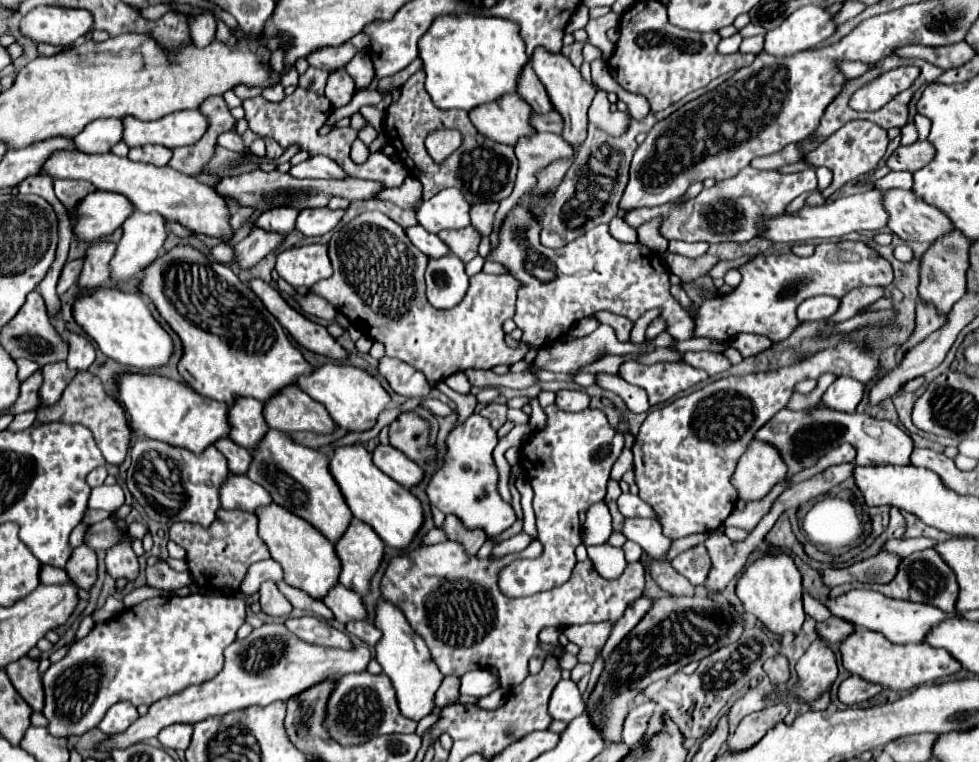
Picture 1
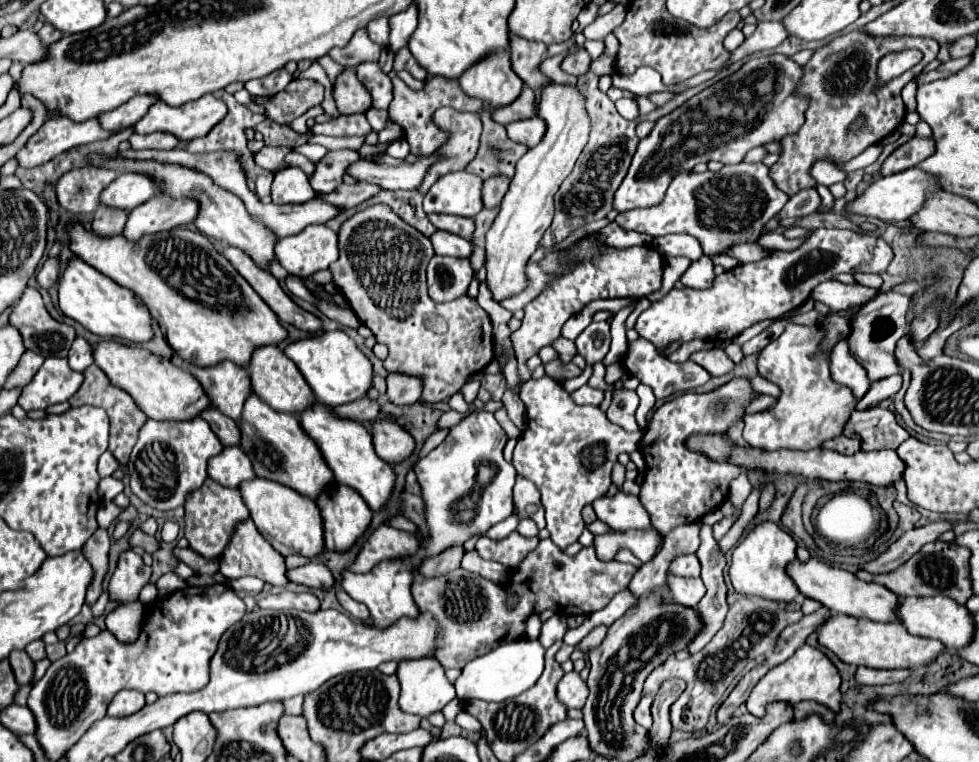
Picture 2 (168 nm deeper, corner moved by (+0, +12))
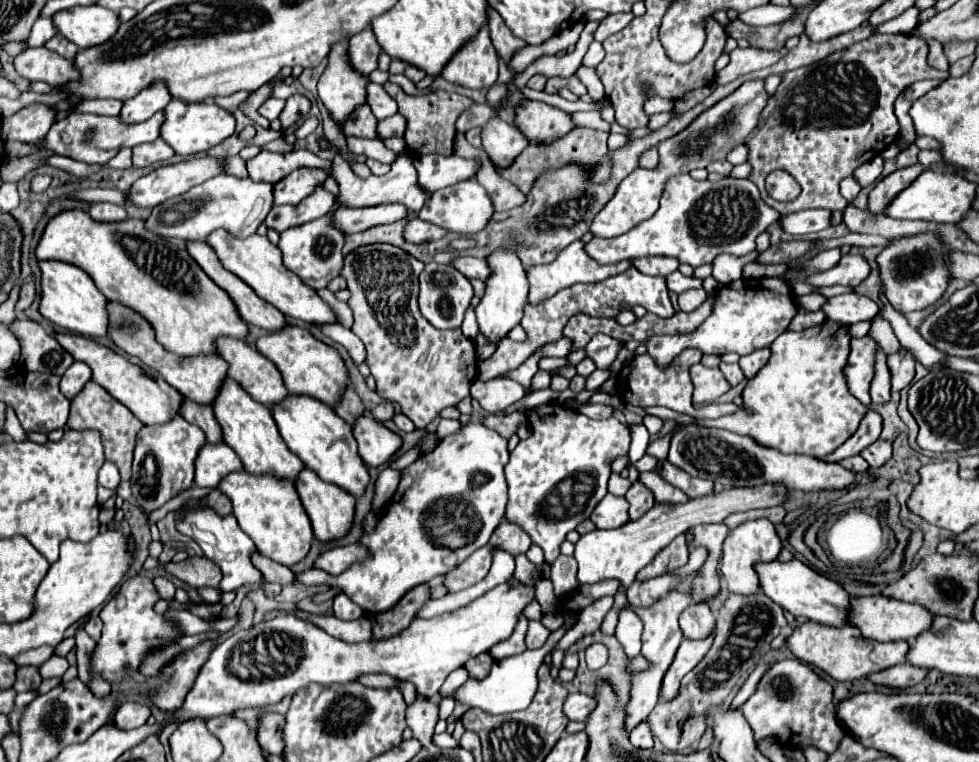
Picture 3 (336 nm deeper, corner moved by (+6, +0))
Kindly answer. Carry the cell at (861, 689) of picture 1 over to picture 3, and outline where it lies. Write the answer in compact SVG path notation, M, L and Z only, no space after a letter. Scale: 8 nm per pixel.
M896 664L894 668L886 668L882 672L870 674L870 680L874 684L884 684L884 686L902 690L902 688L910 688L910 686L916 686L918 682L922 682L926 674L928 674L926 668L916 668L912 664Z

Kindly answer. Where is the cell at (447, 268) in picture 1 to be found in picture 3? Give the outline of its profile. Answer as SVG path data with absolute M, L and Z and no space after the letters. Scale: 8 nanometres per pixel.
M428 262L424 272L420 274L420 294L418 294L420 312L438 330L460 328L472 296L474 296L474 290L470 280L466 276L460 276L460 272L456 272L456 268L452 268L450 264Z

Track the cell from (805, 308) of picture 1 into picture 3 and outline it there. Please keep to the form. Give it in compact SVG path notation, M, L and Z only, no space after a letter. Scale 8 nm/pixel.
M850 292L850 294L830 298L822 310L830 320L836 320L842 324L856 324L862 320L872 320L880 312L880 306L868 296Z

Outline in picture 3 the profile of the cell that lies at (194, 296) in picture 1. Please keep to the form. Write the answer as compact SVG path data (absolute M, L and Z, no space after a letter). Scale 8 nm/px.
M80 208L64 210L48 220L34 254L38 260L64 260L86 270L90 278L96 282L98 290L108 300L120 302L140 312L156 330L156 340L168 352L174 352L178 356L216 352L216 338L230 336L242 340L248 334L248 326L238 316L238 310L234 302L228 298L228 294L204 274L204 270L196 264L196 260L190 258L190 254L182 244L178 246L172 240L166 240L154 234L152 230L144 228L144 220L128 218L118 224L100 224Z

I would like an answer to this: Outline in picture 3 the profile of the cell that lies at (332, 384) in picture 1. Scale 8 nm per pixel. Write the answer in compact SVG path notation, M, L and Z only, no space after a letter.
M286 324L284 330L276 330L268 336L260 336L256 340L256 348L276 364L276 368L282 374L284 386L290 394L306 394L322 400L326 406L334 406L346 388L348 370L340 358L340 354L326 346L324 342L316 340L306 328L300 328L296 324Z

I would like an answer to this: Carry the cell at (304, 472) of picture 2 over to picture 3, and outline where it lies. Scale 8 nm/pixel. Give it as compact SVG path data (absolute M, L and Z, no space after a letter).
M228 376L224 378L224 384L220 386L220 392L210 406L214 410L214 416L220 424L220 428L222 428L224 442L240 456L244 468L250 474L276 472L278 478L294 480L298 476L296 472L300 472L304 468L302 460L288 450L282 436L278 434L278 428L274 424L270 408L252 400L252 396L232 378L228 378Z

